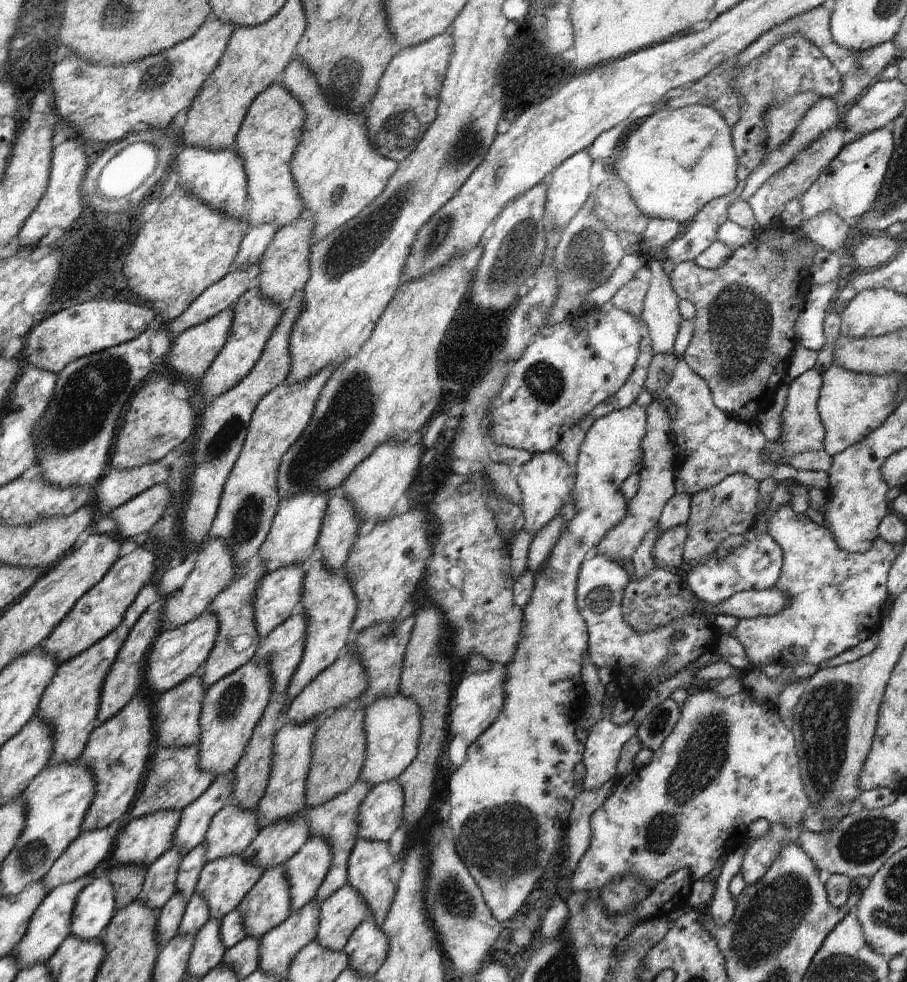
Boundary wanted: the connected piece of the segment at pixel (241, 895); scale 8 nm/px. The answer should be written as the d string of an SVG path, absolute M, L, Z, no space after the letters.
M242 855L224 856L224 858L212 860L212 862L207 862L204 865L198 882L196 882L195 893L200 894L208 902L210 918L220 920L226 914L236 910L241 900L245 898L249 890L258 882L264 871L261 866L252 866L249 861L244 862Z

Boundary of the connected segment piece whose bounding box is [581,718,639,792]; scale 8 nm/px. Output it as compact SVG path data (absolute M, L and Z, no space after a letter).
M603 718L588 730L581 760L585 766L584 792L598 790L608 780L617 779L616 766L622 746L637 734L638 728L633 719L624 726L616 726L609 718Z

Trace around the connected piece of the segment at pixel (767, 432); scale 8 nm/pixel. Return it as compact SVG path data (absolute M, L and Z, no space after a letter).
M780 384L774 392L772 404L768 406L768 410L760 412L756 415L754 424L764 434L768 442L776 442L782 434L782 411L784 404L787 402L788 385Z

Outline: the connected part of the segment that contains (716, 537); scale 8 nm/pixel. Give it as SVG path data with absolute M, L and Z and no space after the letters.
M747 474L727 476L716 486L708 490L700 490L691 496L691 511L684 528L688 530L688 540L684 547L683 558L686 564L696 566L706 562L708 557L728 536L738 536L752 529L760 511L757 508L759 500L759 482Z

